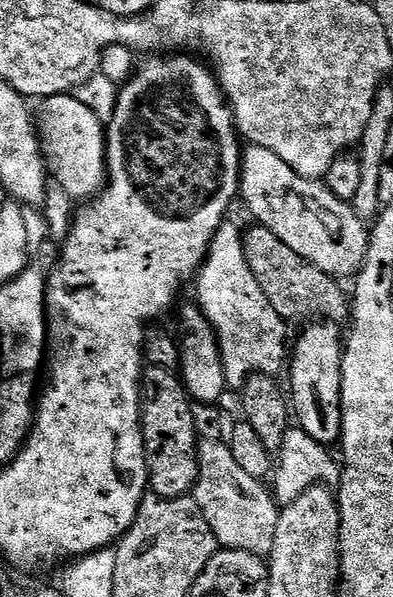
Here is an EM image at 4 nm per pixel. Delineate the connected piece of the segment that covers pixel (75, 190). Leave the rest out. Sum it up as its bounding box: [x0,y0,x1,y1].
[35,94,107,202]

